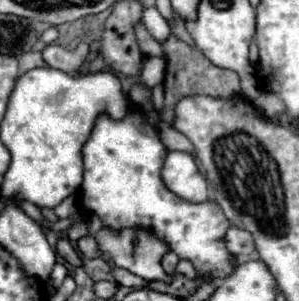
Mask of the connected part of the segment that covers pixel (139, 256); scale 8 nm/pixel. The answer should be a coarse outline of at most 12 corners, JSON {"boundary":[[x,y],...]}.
{"boundary":[[101,228],[97,240],[131,240],[113,264],[145,280],[171,282],[171,250],[149,228]]}

